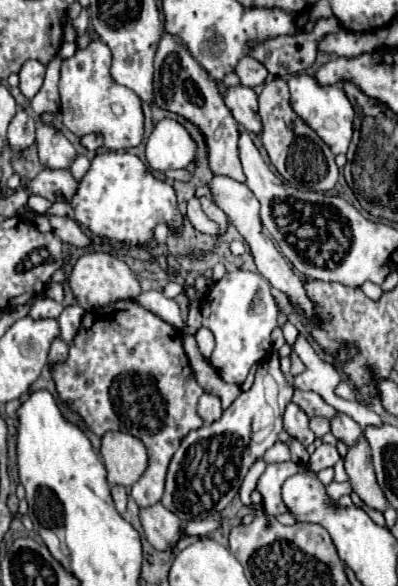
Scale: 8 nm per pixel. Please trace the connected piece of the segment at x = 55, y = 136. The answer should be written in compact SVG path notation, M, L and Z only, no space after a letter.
M38 124L36 128L36 146L40 162L50 170L70 168L74 158L78 156L74 146L66 140L66 136L48 124Z

